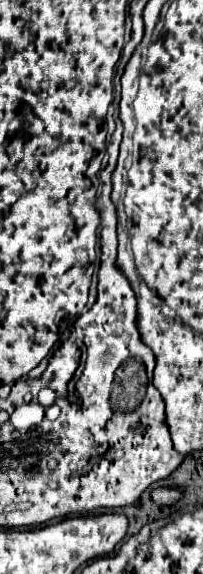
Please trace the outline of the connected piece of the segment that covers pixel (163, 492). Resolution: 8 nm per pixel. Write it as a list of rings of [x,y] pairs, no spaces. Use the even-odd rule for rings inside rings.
[[[156,487],[156,489],[152,489],[152,499],[158,505],[174,505],[180,497],[182,497],[182,493],[178,489],[172,489],[172,487]]]

